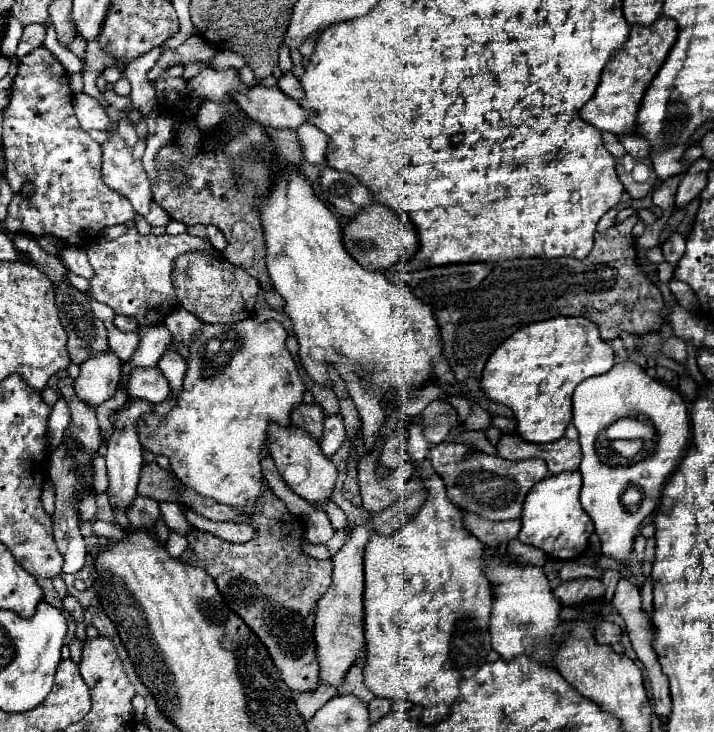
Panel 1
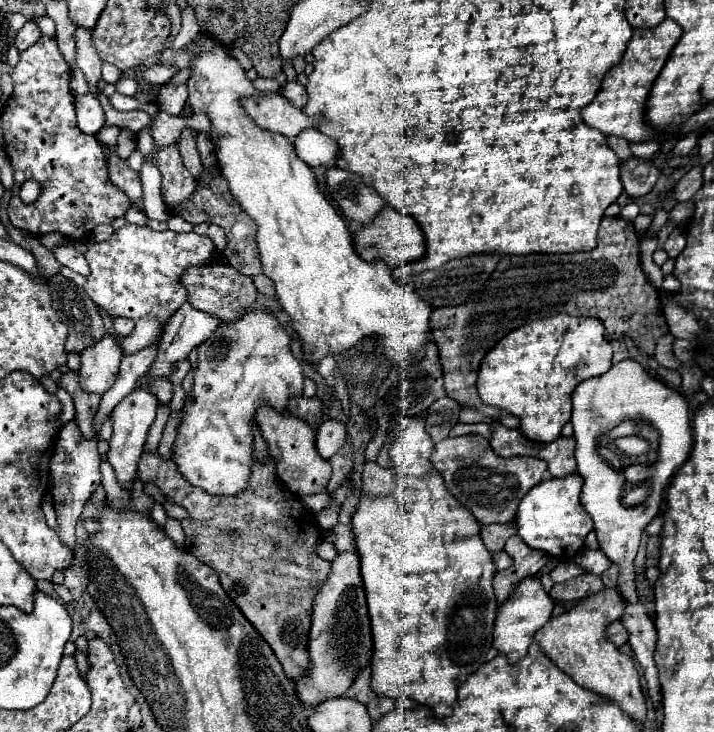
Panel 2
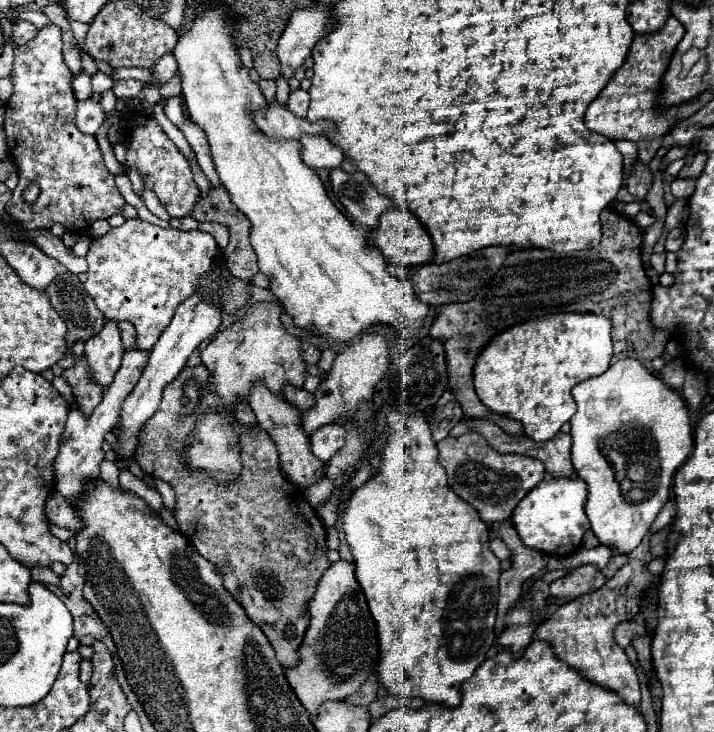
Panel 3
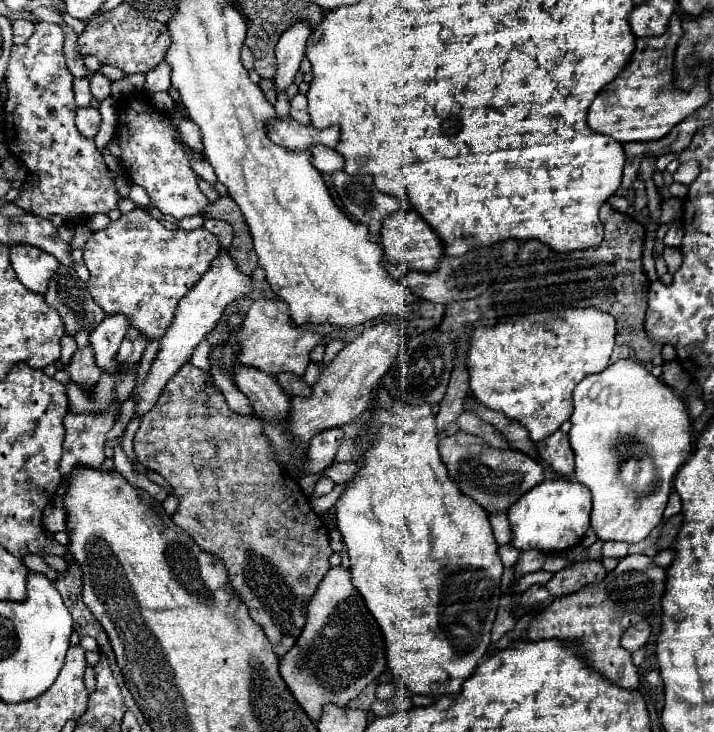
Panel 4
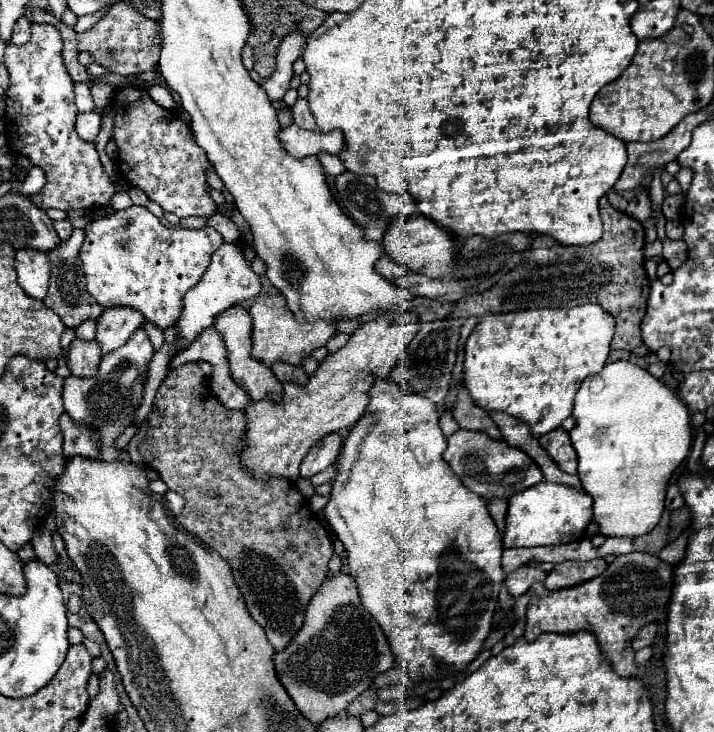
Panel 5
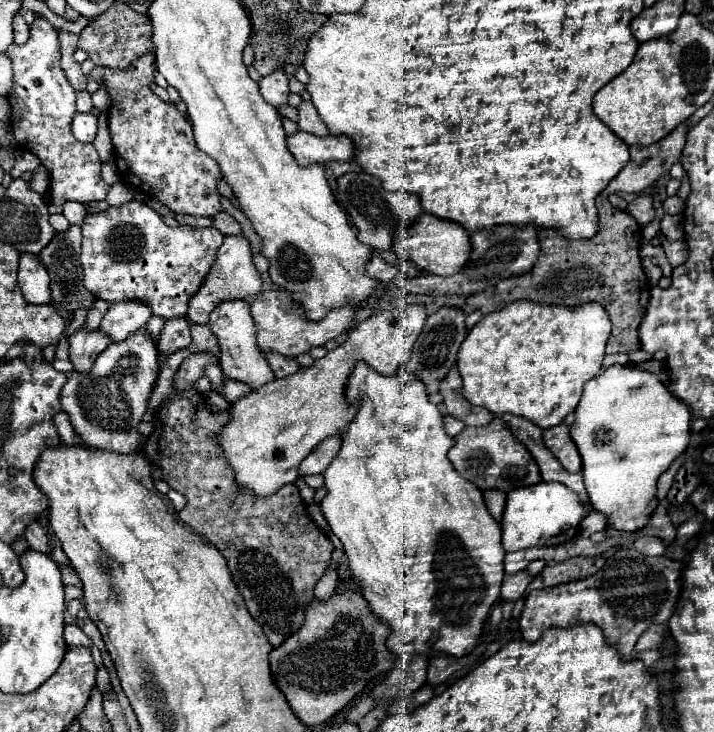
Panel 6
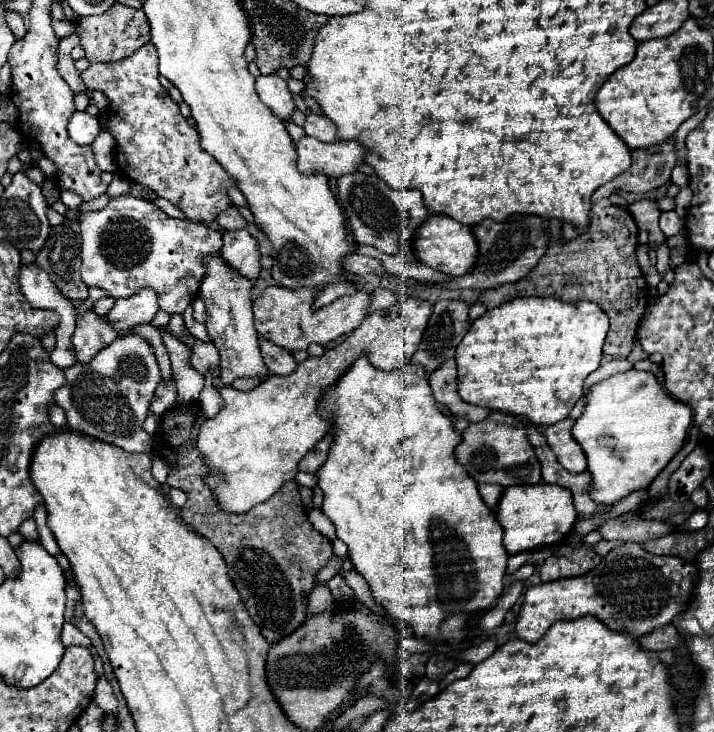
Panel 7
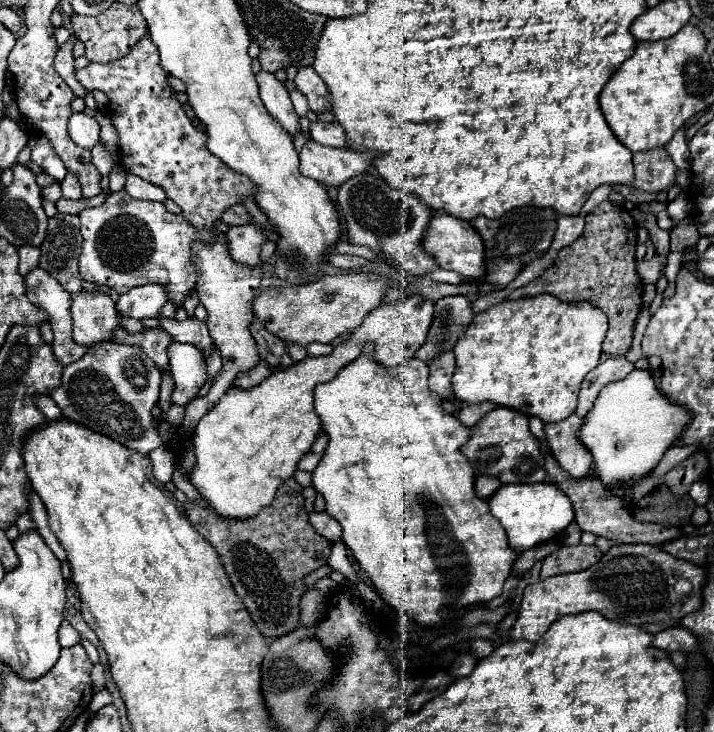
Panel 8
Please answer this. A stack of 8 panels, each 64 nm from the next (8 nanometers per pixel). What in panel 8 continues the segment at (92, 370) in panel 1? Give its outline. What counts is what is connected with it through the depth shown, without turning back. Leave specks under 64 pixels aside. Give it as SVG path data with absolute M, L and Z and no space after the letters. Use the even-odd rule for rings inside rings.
M144 284L138 288L130 288L130 292L122 294L116 302L116 308L122 316L132 318L156 318L160 308L166 304L166 290L162 284Z

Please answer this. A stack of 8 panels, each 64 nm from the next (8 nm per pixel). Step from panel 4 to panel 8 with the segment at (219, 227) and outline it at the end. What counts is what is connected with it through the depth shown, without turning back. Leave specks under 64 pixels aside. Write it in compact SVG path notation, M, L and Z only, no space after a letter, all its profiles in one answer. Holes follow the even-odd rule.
M234 204L234 206L230 206L230 208L222 214L222 220L224 220L226 224L230 224L230 226L242 226L242 224L246 224L246 222L252 220L252 214L246 210L244 204Z

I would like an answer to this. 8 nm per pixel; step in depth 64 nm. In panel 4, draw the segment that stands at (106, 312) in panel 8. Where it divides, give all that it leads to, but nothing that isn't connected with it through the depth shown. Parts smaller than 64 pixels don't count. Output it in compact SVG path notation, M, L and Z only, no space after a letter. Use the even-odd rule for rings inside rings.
M88 346L74 352L70 362L66 364L66 372L70 374L72 382L80 384L82 388L92 388L100 378L98 366L94 364L94 352L90 352Z

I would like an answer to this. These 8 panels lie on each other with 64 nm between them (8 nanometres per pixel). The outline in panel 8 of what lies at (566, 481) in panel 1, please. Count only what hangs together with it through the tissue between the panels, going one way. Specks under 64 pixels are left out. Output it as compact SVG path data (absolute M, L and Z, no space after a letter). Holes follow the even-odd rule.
M550 482L538 484L502 484L494 496L488 498L490 512L504 526L510 546L520 554L540 542L548 542L562 534L562 530L574 522L574 508L568 496Z

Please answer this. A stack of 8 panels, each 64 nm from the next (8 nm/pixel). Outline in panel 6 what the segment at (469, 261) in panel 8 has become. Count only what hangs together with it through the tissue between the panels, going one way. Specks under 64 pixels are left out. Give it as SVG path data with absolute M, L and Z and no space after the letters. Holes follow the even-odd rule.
M422 214L412 224L410 230L402 232L396 238L394 250L402 260L414 262L420 270L428 274L452 276L452 274L462 272L462 264L466 264L466 256L470 256L470 236L460 224L454 224L452 220L442 220L438 216Z

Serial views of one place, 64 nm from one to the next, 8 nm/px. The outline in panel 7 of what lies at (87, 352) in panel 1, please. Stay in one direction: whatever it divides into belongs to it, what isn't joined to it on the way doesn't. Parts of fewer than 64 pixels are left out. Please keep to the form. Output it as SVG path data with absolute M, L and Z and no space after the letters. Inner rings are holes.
M64 218L62 224L50 228L50 236L44 248L36 254L36 264L50 274L50 278L60 288L60 292L72 302L88 298L88 288L80 278L80 222L78 220Z

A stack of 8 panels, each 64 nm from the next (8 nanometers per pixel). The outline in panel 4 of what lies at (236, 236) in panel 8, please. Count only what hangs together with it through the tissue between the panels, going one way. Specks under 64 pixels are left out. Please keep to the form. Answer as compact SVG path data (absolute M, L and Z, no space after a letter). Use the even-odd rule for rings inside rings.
M222 248L218 252L218 256L214 258L214 264L210 264L208 272L202 276L202 280L180 300L180 304L176 308L174 324L160 338L160 352L158 352L158 356L156 356L152 368L150 368L150 374L148 374L146 382L138 388L136 414L146 414L154 406L154 402L158 400L164 384L174 376L174 372L178 372L178 368L184 362L188 362L188 358L192 356L194 348L206 338L206 334L214 330L214 326L222 318L226 306L232 304L238 298L248 296L254 290L256 288L254 288L252 278L246 276L244 272L238 272L238 266L234 264L234 258L230 256L230 252Z

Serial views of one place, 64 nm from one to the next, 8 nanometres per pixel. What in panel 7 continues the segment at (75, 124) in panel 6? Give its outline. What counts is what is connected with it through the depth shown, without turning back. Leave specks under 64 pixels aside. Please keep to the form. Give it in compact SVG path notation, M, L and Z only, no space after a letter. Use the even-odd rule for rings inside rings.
M74 112L68 122L68 134L70 138L80 146L90 146L96 136L100 134L100 122L98 118L86 114L86 112Z

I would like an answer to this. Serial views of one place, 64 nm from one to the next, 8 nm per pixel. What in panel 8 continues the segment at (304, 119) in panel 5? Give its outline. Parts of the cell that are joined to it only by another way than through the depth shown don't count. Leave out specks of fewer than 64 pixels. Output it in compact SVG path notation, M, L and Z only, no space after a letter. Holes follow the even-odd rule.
M314 122L310 126L310 134L312 134L312 140L318 142L318 144L332 146L332 148L348 148L346 134L344 134L344 130L340 128L338 122L332 122L332 124Z

